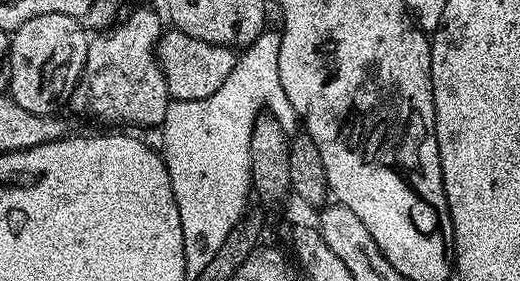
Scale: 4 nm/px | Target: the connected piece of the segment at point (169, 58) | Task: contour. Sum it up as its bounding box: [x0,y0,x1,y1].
[158,29,236,101]

